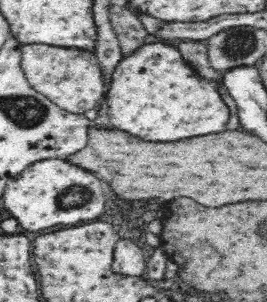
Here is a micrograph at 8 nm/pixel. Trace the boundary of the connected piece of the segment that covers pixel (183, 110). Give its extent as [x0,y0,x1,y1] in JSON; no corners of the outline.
[109,43,231,142]

